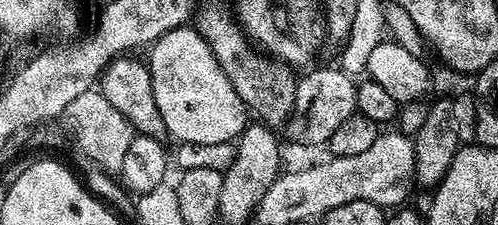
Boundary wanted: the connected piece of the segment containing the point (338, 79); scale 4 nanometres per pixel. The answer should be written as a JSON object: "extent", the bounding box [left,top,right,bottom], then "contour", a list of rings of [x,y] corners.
{"extent":[286,69,356,146],"contour":[[[309,69],[298,79],[295,90],[295,110],[286,126],[292,139],[310,146],[325,145],[346,118],[356,111],[356,84],[343,69]]]}

